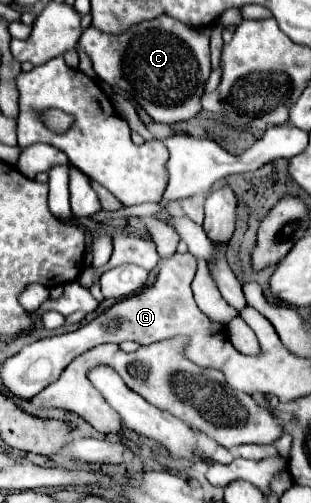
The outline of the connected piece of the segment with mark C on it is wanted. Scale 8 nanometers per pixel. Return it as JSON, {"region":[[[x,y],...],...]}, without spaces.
{"region":[[[158,16],[154,20],[134,24],[128,32],[118,36],[104,34],[94,30],[94,26],[88,26],[80,36],[78,46],[90,56],[92,68],[100,80],[108,82],[112,88],[134,94],[134,100],[154,122],[174,124],[190,120],[202,110],[200,98],[210,76],[210,32],[210,26],[190,26],[170,16]]]}

